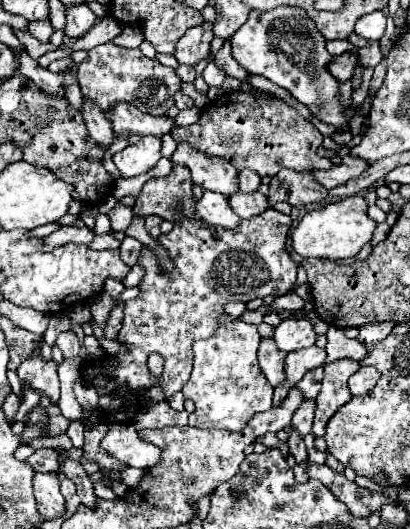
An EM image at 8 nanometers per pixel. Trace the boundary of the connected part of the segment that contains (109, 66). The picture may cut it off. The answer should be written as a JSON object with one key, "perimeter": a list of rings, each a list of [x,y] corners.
{"perimeter":[[[103,43],[89,51],[87,61],[83,61],[77,69],[77,81],[81,85],[81,93],[91,99],[103,113],[117,101],[127,101],[149,115],[163,115],[169,107],[173,107],[173,95],[179,91],[181,79],[175,69],[163,67],[157,59],[145,57],[139,49],[117,47],[115,43]]]}

